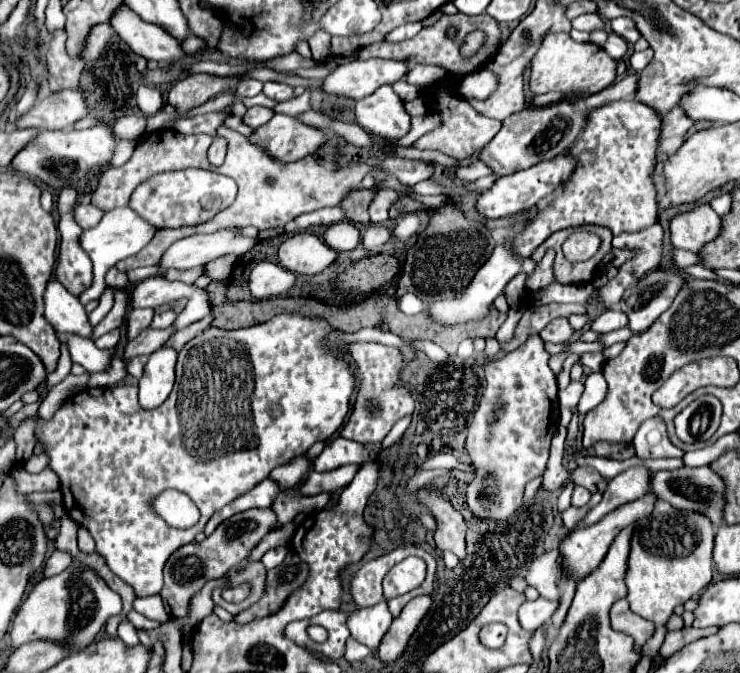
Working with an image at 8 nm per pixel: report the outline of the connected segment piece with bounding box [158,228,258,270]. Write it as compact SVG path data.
M238 228L220 230L214 234L194 234L174 242L164 254L158 268L194 268L208 264L220 256L242 256L258 242L258 238L244 236Z

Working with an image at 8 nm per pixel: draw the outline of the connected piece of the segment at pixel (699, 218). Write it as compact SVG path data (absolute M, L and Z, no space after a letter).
M710 204L696 206L694 210L676 214L670 220L670 242L674 248L698 252L702 244L714 240L720 234L720 216Z

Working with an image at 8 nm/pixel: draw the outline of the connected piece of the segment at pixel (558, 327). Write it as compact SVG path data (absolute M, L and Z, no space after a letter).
M560 316L560 318L554 318L542 332L540 332L540 338L546 340L546 342L554 342L554 344L564 344L568 342L572 336L574 330L568 324L568 318Z

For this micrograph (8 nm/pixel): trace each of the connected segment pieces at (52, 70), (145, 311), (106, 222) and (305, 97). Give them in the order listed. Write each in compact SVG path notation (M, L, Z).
M58 30L52 36L52 42L48 46L48 88L52 92L60 92L60 90L82 90L80 88L80 76L84 70L84 62L82 60L72 60L66 54L64 48L66 42L66 32Z
M134 308L134 310L130 310L130 314L128 314L128 338L132 340L144 328L148 328L150 322L152 322L152 316L154 316L152 308Z
M114 208L110 212L104 214L104 218L100 220L100 224L96 228L90 228L90 230L84 230L82 236L80 236L80 246L88 252L90 260L94 262L94 280L92 280L92 288L84 290L82 296L80 296L80 302L86 304L94 298L100 298L100 294L104 292L106 288L106 274L110 268L114 268L120 260L124 258L130 258L130 256L136 256L146 244L152 242L152 236L156 234L156 226L148 224L148 220L140 218L134 210L130 208Z
M304 92L302 96L298 96L294 100L288 100L288 102L280 102L280 104L276 104L274 110L276 112L284 112L284 114L292 114L292 116L310 112L312 110L312 106L310 106L310 92Z

